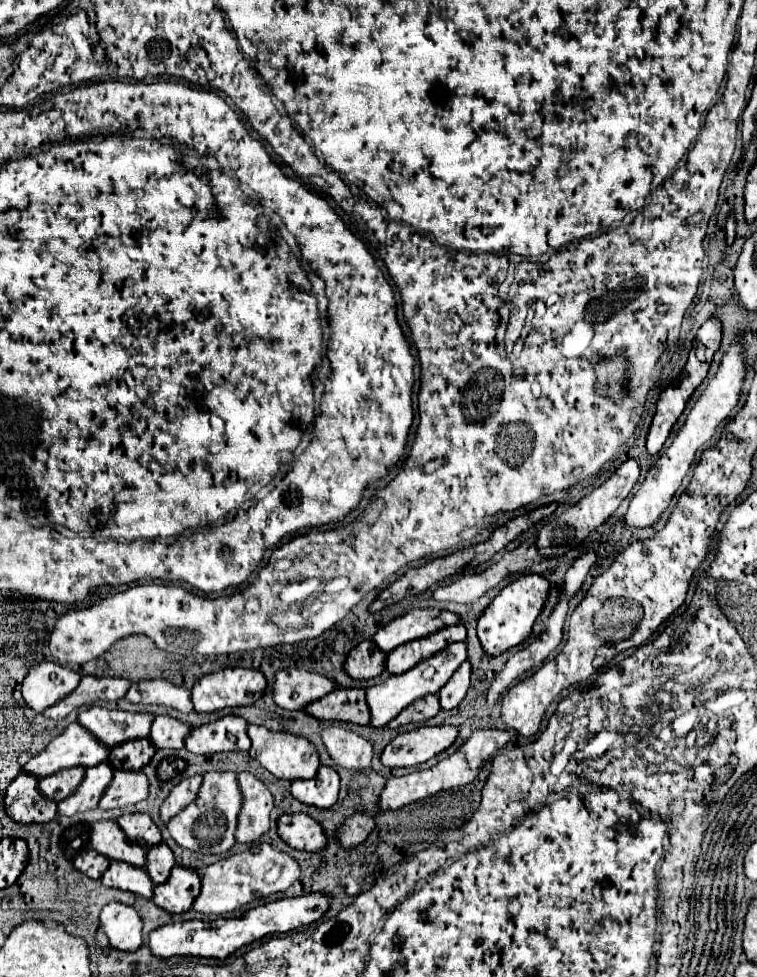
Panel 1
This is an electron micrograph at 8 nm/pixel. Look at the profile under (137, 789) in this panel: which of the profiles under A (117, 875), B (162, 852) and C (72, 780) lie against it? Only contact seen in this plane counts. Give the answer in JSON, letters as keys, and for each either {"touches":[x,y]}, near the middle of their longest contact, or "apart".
{"A":"apart","B":"apart","C":"apart"}

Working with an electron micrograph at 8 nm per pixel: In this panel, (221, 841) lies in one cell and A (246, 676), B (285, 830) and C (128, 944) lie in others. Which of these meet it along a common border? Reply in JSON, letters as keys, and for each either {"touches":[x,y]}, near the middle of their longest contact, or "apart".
{"A":"apart","B":"apart","C":"apart"}

